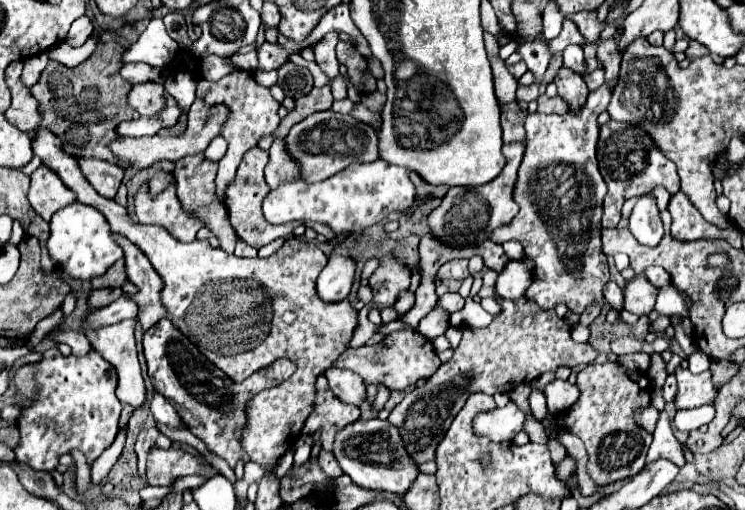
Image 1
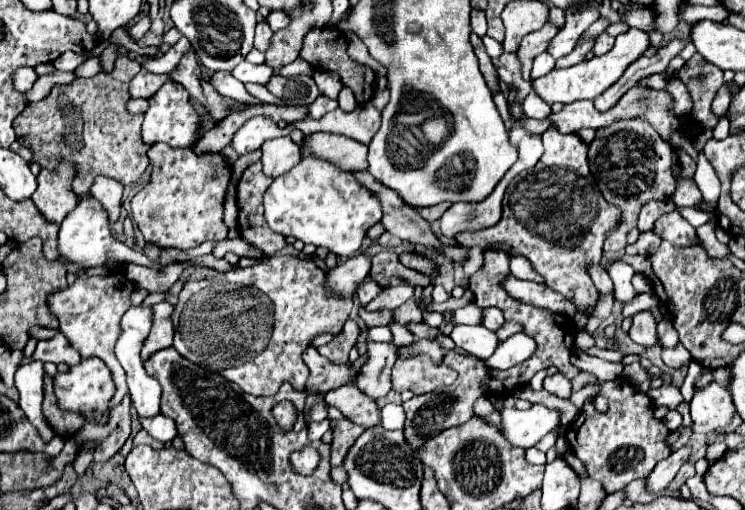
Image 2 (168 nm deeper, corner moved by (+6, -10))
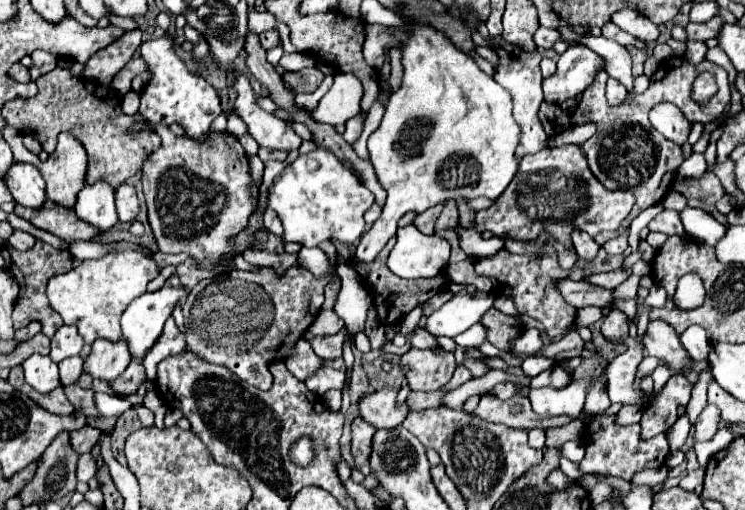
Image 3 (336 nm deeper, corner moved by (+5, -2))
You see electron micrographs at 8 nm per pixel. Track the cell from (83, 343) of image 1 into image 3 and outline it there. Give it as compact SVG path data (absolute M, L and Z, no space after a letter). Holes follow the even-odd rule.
M64 325L60 327L60 331L52 337L52 351L50 351L50 357L52 361L60 363L62 359L66 357L74 357L80 353L84 345L84 339L78 335L76 327L74 325Z

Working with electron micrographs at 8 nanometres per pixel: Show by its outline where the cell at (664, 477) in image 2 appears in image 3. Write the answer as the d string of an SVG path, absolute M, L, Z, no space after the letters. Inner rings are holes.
M708 405L700 413L700 417L698 417L696 425L694 425L696 441L708 441L718 431L718 423L720 423L720 411L718 411L718 407Z

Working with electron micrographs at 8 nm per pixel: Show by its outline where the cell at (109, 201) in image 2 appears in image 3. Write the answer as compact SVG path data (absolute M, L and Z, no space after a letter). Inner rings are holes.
M122 183L116 191L118 191L118 199L116 199L118 217L124 223L132 223L140 213L140 201L136 197L136 189L132 185Z

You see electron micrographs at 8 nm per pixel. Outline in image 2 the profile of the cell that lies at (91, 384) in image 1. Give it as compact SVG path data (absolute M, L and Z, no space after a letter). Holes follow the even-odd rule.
M89 357L83 359L79 365L71 367L67 373L57 373L53 377L53 391L57 397L57 405L61 411L75 411L83 419L95 423L95 425L105 425L109 417L109 401L115 395L113 379L109 375L109 369L101 359Z

